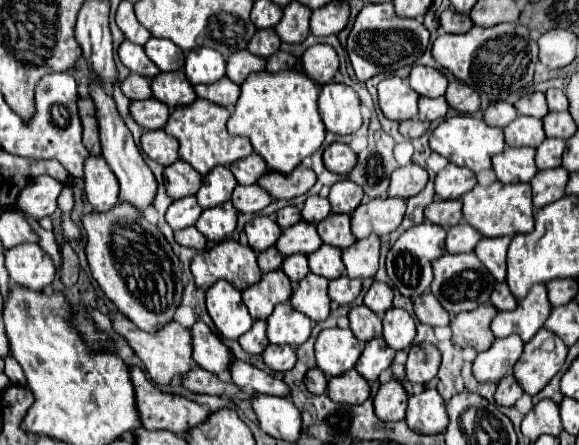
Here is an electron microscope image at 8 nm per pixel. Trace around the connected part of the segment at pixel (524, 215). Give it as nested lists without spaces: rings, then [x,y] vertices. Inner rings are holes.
[[[493,182],[491,186],[475,186],[461,198],[465,220],[477,228],[487,238],[497,236],[515,236],[529,234],[535,228],[533,204],[531,204],[531,186],[529,184],[503,184]]]

